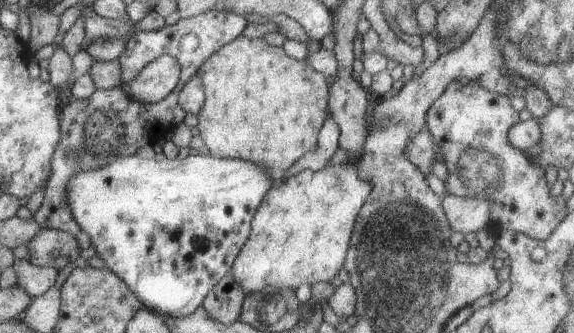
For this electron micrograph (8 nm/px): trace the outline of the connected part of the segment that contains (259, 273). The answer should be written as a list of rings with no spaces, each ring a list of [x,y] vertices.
[[[353,163],[327,164],[322,170],[303,170],[273,185],[257,209],[253,233],[229,271],[246,295],[267,286],[304,293],[319,281],[331,281],[343,267],[353,223],[373,191]]]

